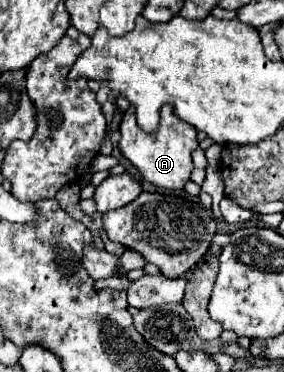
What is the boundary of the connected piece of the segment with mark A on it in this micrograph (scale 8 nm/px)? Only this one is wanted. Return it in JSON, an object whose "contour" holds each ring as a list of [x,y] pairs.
{"contour":[[[169,105],[161,109],[161,127],[157,133],[147,135],[139,129],[135,121],[135,111],[133,107],[125,111],[121,127],[119,127],[121,139],[119,139],[119,149],[127,161],[131,161],[133,167],[139,169],[143,179],[159,189],[169,189],[169,191],[183,191],[185,183],[191,179],[191,171],[195,169],[191,161],[191,153],[199,147],[197,141],[197,129],[185,121],[181,121]]]}

